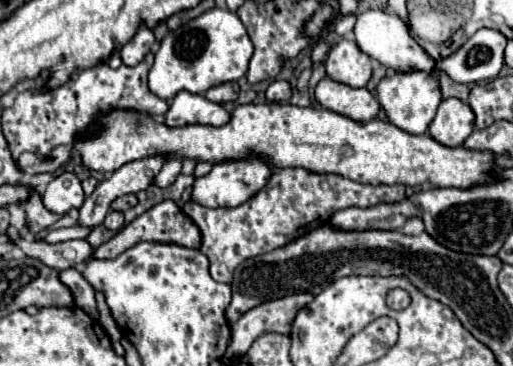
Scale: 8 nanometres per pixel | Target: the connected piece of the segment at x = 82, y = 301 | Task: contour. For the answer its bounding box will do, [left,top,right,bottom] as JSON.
[59,269,97,319]

